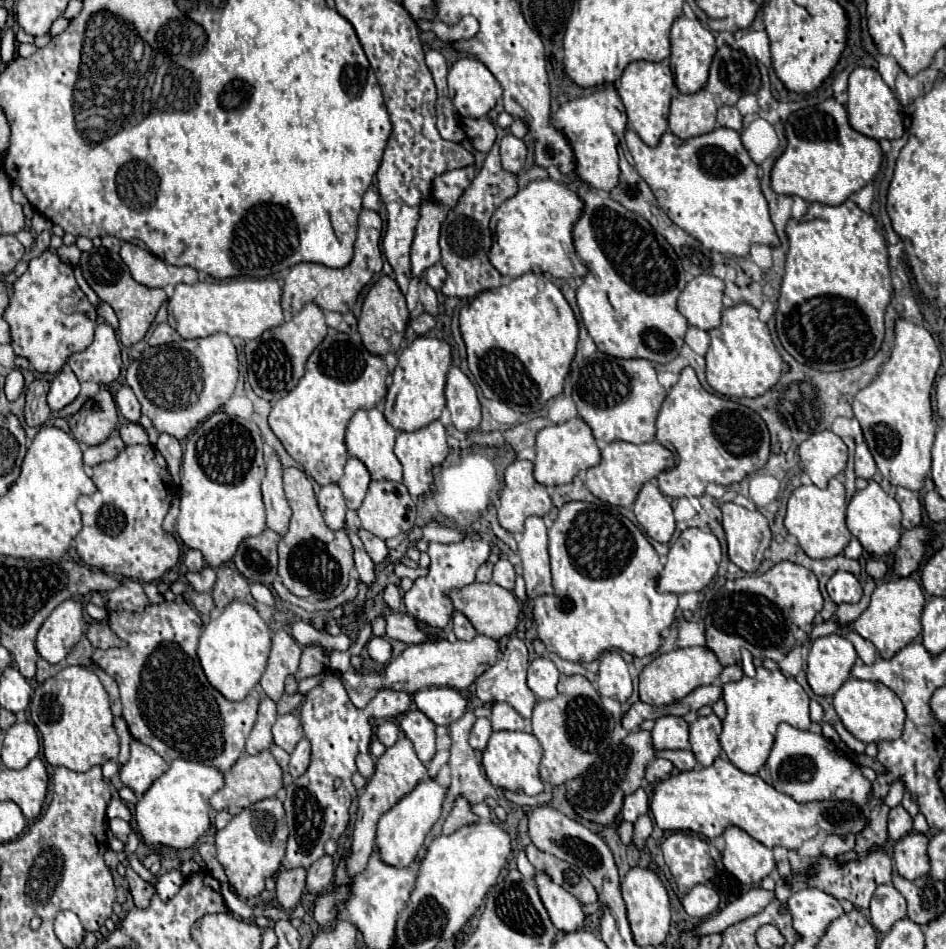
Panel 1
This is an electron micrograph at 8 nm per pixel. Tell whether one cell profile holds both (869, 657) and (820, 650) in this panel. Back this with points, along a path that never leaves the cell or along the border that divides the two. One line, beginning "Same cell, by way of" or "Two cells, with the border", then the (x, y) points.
Two cells, with the border (845, 633), (846, 638), (849, 639), (849, 641), (851, 641), (853, 647), (855, 647), (855, 649), (857, 650), (859, 661)

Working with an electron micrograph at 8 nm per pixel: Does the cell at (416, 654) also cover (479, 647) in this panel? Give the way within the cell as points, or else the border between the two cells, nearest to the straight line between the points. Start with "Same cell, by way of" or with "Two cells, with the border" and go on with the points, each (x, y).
Same cell, by way of (459, 663)

